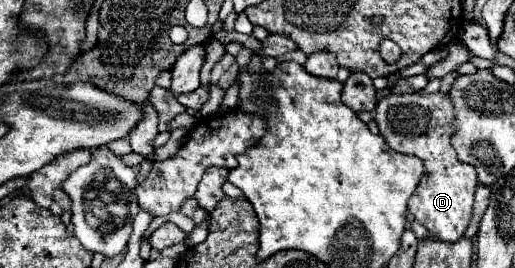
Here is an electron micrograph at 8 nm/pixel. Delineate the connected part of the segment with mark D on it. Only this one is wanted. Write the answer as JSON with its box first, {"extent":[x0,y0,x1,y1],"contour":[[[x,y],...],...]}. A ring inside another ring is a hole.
{"extent":[375,93,477,241],"contour":[[[387,93],[375,109],[375,123],[385,137],[387,145],[397,153],[415,155],[423,161],[425,173],[407,201],[409,213],[427,227],[427,231],[441,241],[457,241],[463,237],[469,221],[477,175],[471,165],[457,159],[451,147],[451,131],[455,131],[455,113],[449,95],[443,93]]]}

